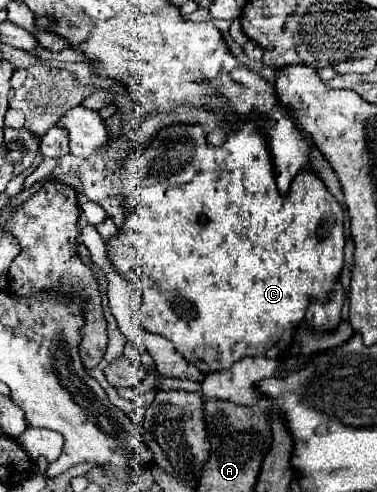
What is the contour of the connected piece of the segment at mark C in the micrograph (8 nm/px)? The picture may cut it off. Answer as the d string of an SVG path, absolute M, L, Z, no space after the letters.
M239 124L227 138L227 142L219 148L211 148L205 142L205 134L201 126L171 126L161 132L147 148L145 152L129 154L125 160L125 186L129 186L131 196L127 200L127 220L123 232L119 236L111 238L107 242L107 254L113 266L127 278L129 270L137 270L141 274L141 280L135 284L137 290L143 292L143 306L139 312L137 322L151 334L163 336L171 340L191 364L205 362L209 366L225 366L225 368L205 368L205 372L221 372L233 366L237 360L245 356L265 356L265 352L273 346L287 352L291 340L293 340L293 328L299 326L299 322L305 316L305 310L309 302L327 302L333 294L335 280L339 280L339 274L343 270L343 248L345 248L345 234L343 234L343 208L337 204L337 200L329 194L323 180L311 172L301 172L285 198L279 196L275 186L275 176L271 168L269 158L269 146L267 138L259 132L255 124Z

